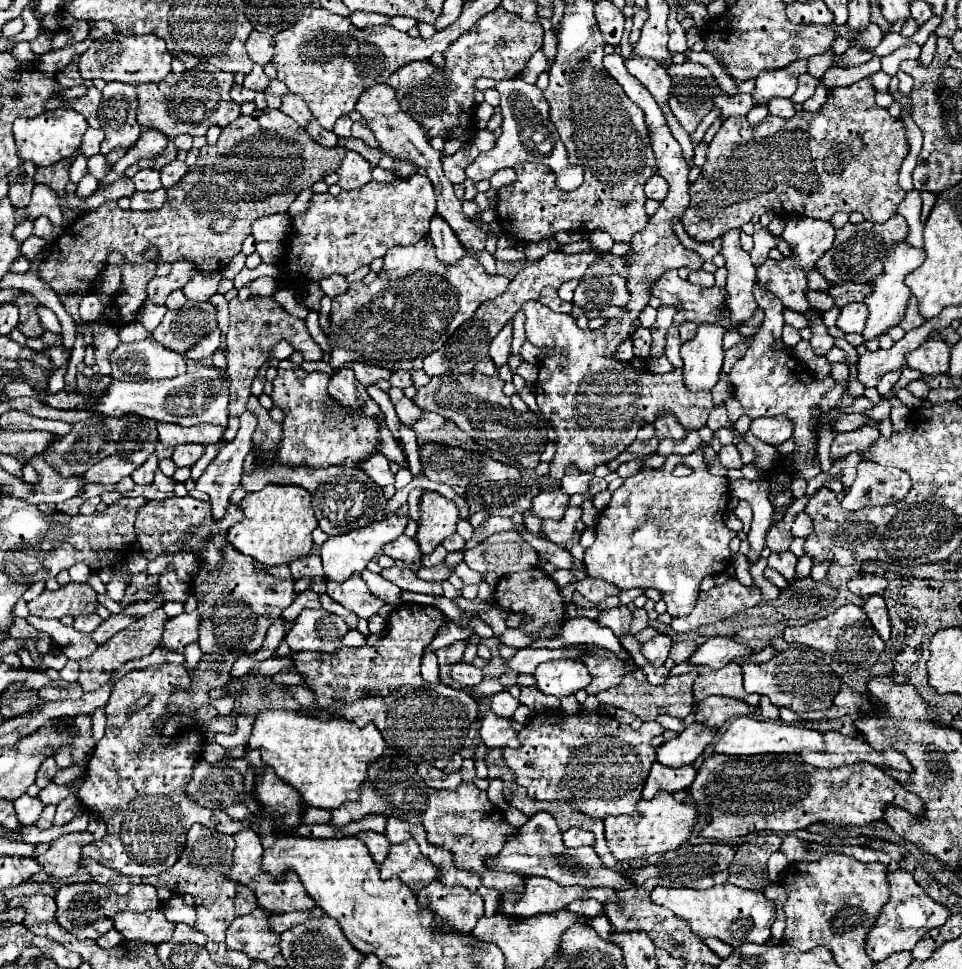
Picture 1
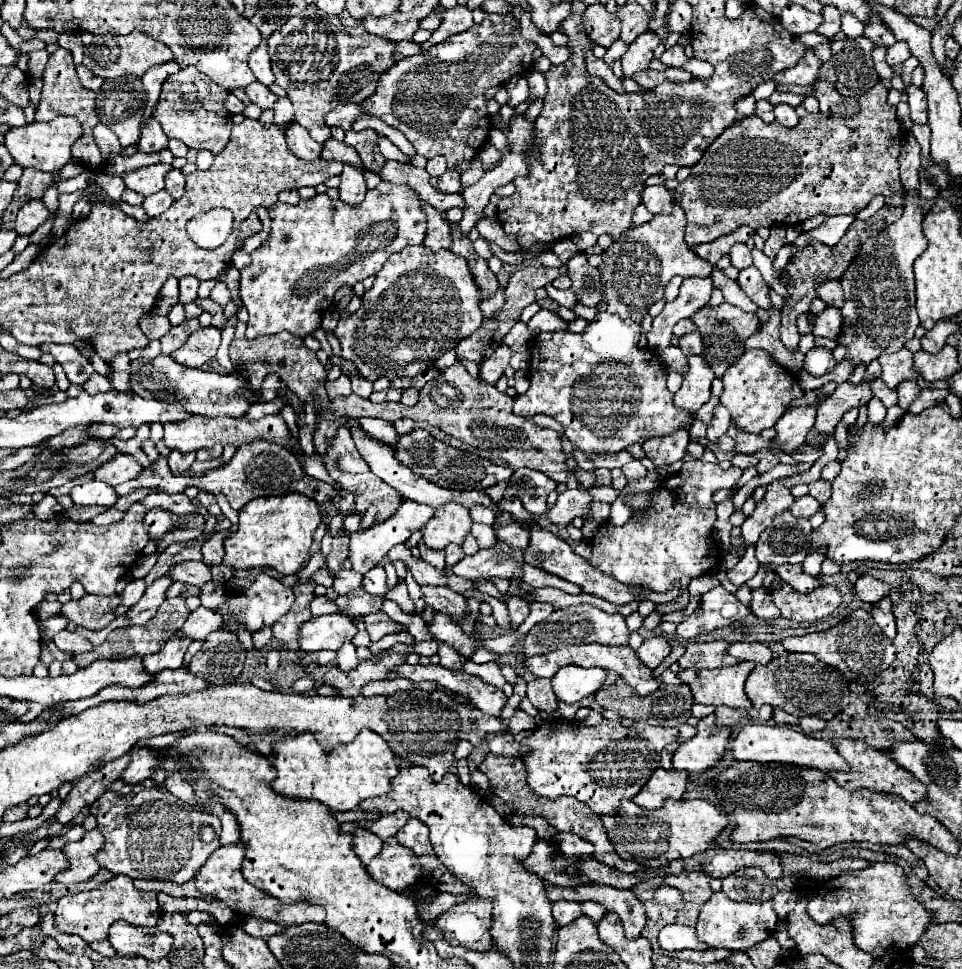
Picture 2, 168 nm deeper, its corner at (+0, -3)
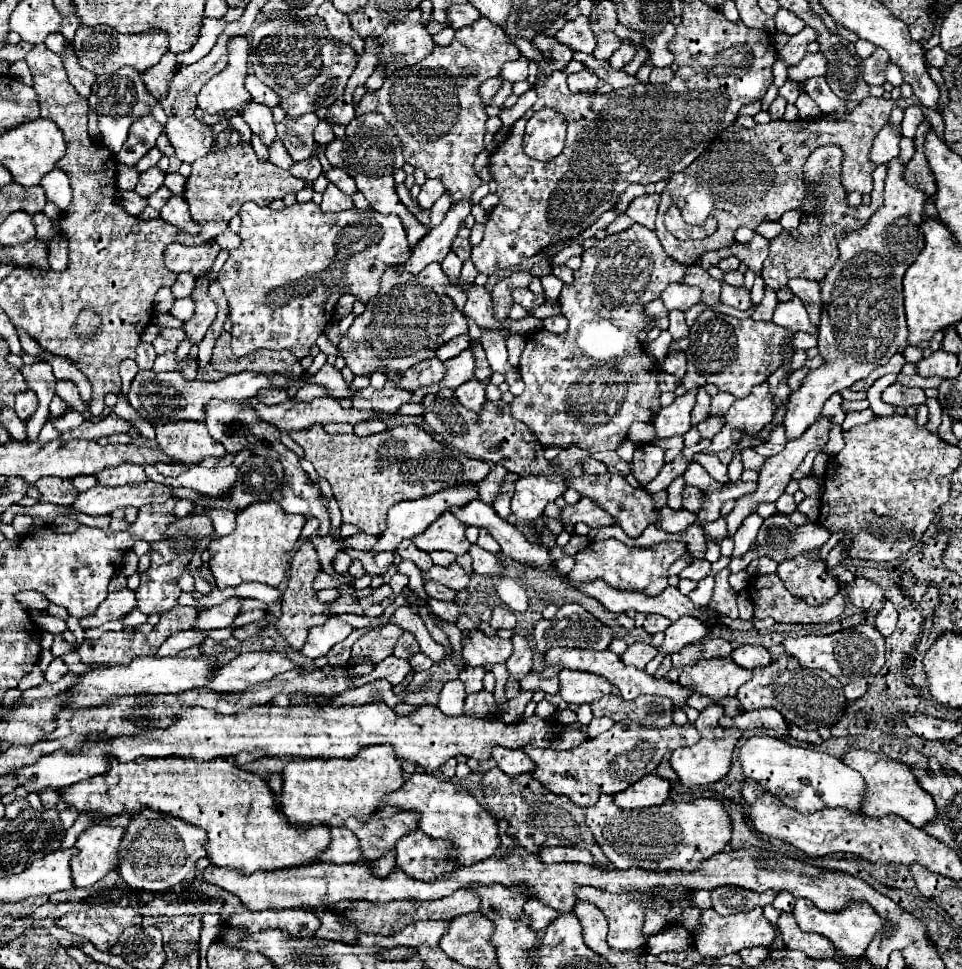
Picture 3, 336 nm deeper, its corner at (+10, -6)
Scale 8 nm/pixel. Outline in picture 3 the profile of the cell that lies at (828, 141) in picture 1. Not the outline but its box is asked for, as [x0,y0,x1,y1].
[656,95,892,265]

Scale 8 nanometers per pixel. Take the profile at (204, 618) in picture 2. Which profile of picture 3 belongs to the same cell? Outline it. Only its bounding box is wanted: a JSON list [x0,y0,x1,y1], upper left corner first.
[194,597,240,631]

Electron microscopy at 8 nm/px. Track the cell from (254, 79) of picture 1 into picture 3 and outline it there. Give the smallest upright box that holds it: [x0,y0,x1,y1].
[242,103,276,145]

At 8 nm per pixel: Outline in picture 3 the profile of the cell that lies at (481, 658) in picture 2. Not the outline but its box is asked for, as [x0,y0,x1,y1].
[462,629,512,667]

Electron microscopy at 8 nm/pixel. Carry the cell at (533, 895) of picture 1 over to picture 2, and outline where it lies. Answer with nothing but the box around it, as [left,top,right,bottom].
[548,884,646,940]

